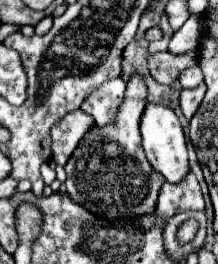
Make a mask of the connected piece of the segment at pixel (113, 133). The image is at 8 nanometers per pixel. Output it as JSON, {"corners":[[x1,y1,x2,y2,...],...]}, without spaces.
{"corners":[[133,75,127,83,125,99,117,113,117,121,101,129,93,127,87,137,83,137,83,141,65,165,67,195,81,207,93,211,97,217,125,215,137,219,141,215,151,215,157,209,157,195,161,185,165,183,165,177,149,165,141,149,141,135,137,133,141,109,145,109,147,101,145,97,147,87,143,79,139,75]]}

